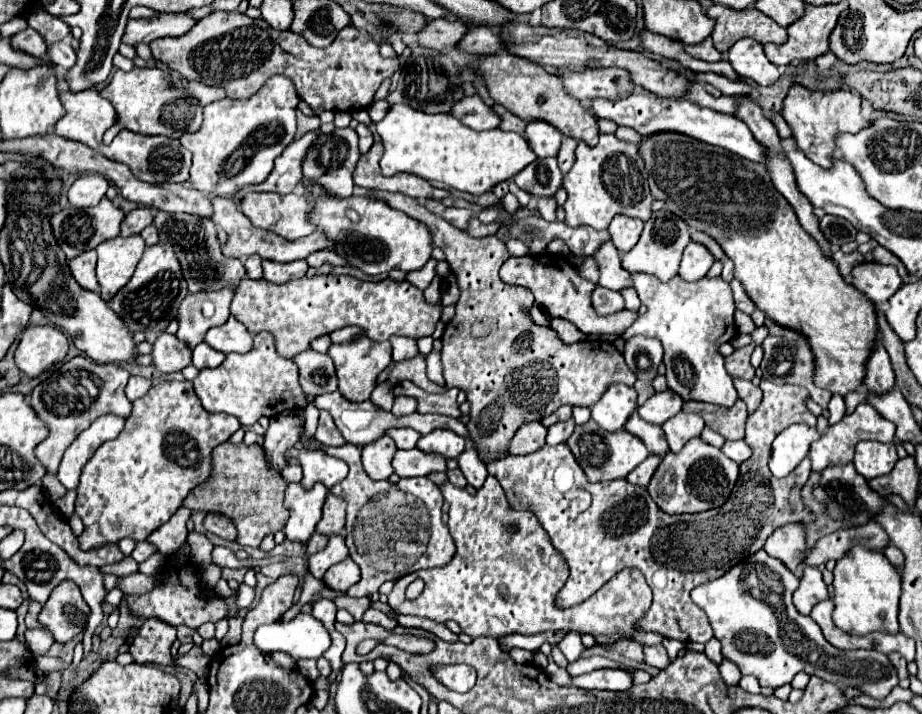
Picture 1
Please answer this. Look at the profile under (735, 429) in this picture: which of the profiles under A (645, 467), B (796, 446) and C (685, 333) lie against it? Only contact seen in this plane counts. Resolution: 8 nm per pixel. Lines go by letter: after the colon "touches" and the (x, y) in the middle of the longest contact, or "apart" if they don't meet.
A: apart
B: apart
C: touches (711, 403)

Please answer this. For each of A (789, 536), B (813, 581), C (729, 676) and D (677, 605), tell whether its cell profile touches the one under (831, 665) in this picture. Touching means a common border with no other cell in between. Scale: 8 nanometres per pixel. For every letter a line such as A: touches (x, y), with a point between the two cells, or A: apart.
A: touches (778, 559)
B: touches (792, 602)
C: touches (733, 665)
D: touches (704, 613)

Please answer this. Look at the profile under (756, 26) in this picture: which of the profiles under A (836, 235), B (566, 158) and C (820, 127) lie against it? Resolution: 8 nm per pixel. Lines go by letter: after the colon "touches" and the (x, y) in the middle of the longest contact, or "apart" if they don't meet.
A: apart
B: apart
C: apart

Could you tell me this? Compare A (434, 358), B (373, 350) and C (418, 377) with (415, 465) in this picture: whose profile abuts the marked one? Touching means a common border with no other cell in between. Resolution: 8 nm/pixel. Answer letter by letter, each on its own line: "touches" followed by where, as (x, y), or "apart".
A: apart
B: apart
C: apart

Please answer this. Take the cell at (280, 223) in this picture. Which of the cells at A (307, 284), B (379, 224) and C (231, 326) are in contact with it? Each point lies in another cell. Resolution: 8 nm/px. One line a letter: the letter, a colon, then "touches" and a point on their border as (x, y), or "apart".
A: apart
B: touches (311, 213)
C: apart

